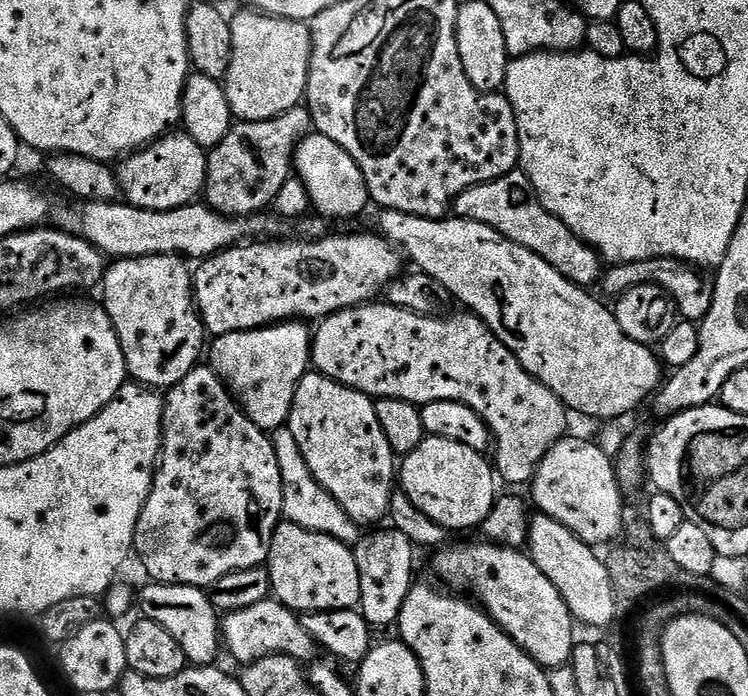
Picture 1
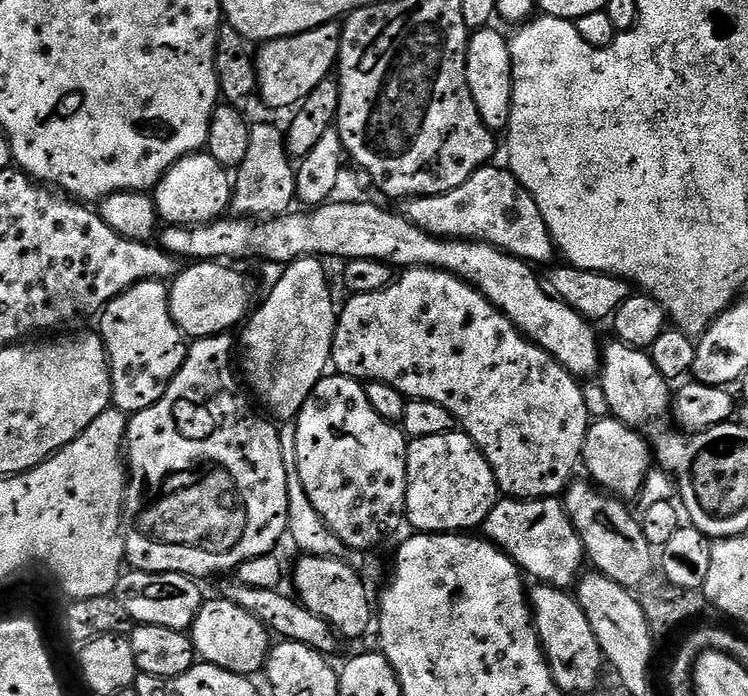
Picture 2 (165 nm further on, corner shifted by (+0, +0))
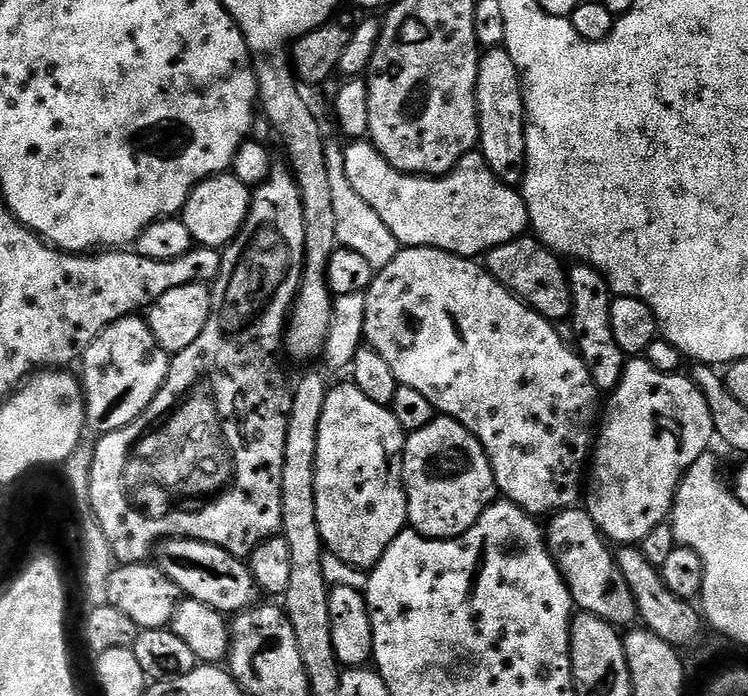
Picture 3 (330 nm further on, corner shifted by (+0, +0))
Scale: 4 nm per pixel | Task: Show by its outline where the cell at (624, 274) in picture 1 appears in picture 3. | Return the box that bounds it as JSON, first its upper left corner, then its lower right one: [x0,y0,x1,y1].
[486,234,572,322]

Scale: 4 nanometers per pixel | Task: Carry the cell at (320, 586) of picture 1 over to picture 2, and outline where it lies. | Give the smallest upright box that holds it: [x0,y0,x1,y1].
[290,555,374,637]

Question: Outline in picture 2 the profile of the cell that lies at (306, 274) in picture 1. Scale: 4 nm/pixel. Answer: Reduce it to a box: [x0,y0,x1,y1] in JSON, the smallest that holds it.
[168,262,253,338]

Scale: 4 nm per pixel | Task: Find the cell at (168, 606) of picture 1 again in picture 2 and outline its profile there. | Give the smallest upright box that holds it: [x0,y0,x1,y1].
[114,570,206,632]

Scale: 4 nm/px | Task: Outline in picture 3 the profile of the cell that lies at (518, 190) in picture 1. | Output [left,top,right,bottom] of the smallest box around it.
[344,138,529,258]

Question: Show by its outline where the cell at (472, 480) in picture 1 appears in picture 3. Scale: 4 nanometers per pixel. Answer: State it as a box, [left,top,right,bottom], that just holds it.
[404,415,497,540]

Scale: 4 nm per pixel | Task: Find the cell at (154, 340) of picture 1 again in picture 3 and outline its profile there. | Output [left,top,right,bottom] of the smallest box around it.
[78,314,169,434]

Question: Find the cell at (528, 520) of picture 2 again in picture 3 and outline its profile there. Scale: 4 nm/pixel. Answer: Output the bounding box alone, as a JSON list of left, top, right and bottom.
[546,506,638,626]

